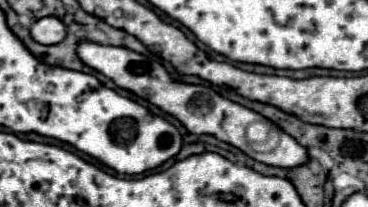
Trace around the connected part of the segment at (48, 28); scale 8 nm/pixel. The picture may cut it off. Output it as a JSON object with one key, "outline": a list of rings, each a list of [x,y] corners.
{"outline":[[[40,18],[30,28],[30,34],[40,44],[58,44],[66,38],[66,26],[62,26],[58,18]]]}

